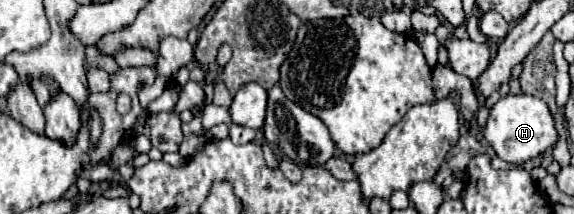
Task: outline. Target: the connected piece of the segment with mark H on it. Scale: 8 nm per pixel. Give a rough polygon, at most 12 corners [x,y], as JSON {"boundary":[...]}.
{"boundary":[[508,94],[482,134],[498,158],[524,166],[554,148],[546,102]]}

